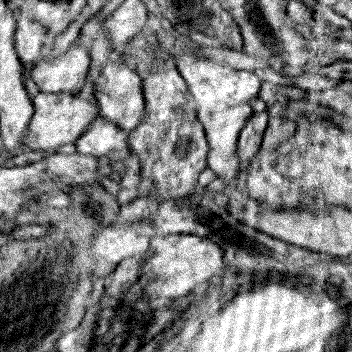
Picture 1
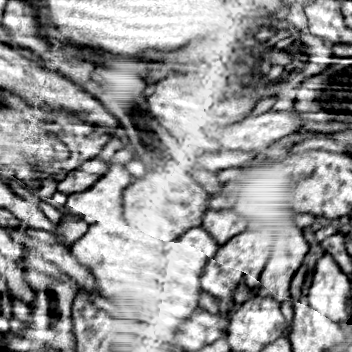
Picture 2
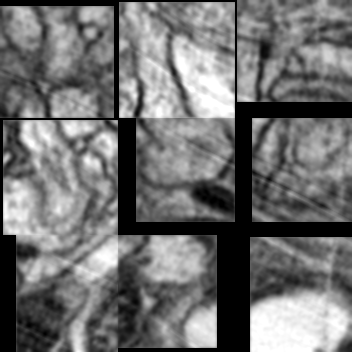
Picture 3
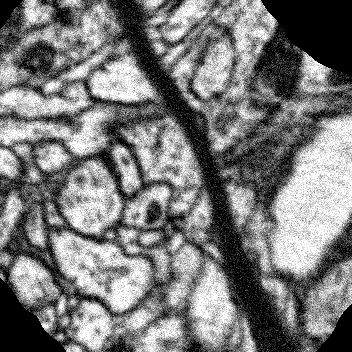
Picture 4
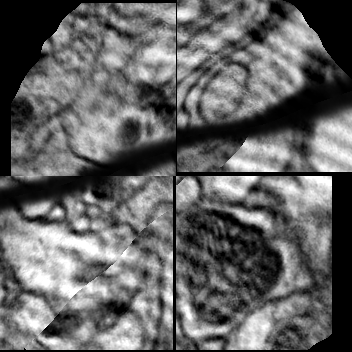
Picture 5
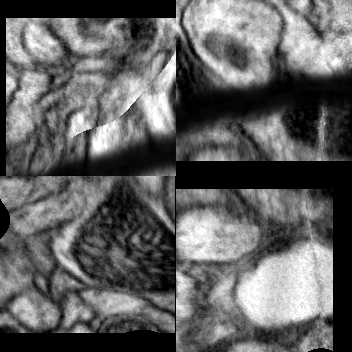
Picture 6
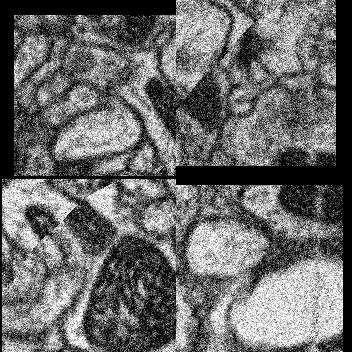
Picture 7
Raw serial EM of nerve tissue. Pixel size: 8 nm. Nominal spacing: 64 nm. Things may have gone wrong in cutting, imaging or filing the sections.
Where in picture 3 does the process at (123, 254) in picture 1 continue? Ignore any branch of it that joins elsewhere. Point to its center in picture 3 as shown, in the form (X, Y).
(109, 257)

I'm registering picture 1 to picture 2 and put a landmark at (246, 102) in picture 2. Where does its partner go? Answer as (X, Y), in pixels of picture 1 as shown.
(123, 277)

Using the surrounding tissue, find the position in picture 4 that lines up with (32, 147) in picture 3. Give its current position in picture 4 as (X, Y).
(75, 272)

